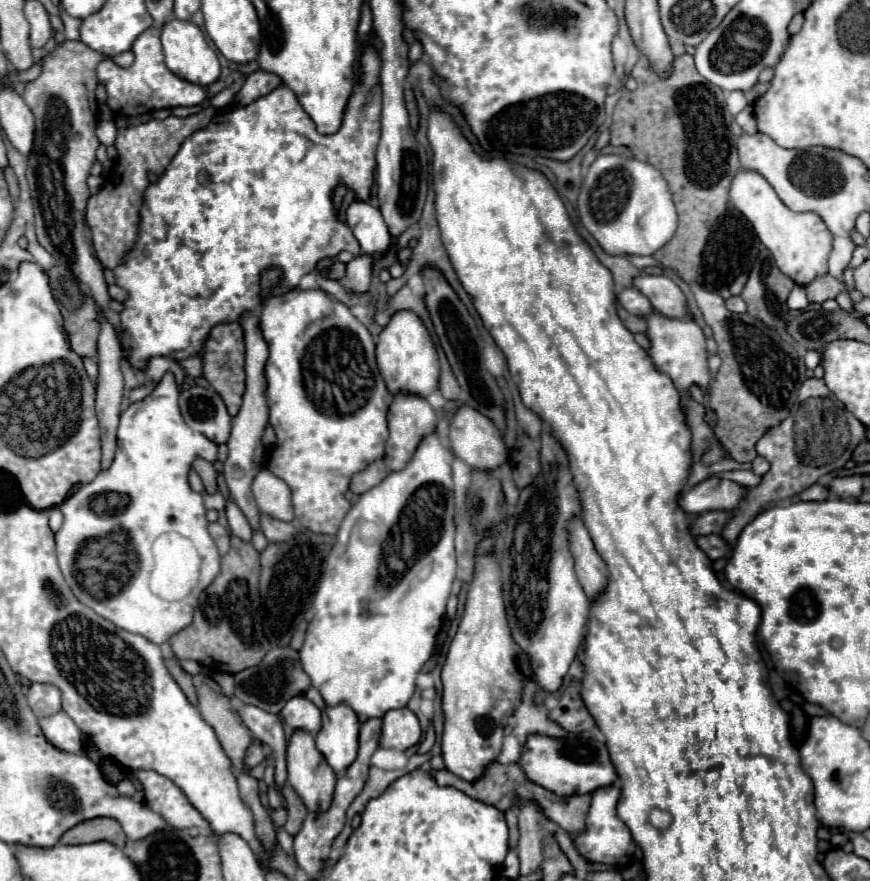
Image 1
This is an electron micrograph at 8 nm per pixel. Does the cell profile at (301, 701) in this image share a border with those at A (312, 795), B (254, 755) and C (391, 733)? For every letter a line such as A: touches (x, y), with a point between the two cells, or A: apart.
A: touches (304, 730)
B: apart
C: apart

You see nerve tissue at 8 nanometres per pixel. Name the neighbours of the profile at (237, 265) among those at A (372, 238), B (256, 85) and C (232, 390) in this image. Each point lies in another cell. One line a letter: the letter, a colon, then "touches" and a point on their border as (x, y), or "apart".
A: touches (354, 237)
B: touches (257, 98)
C: touches (212, 328)

